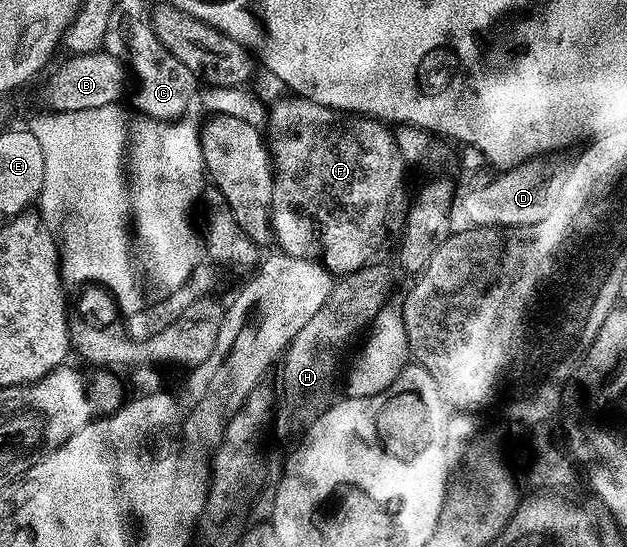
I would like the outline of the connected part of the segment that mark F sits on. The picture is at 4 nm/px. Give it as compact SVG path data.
M288 97L281 99L274 107L267 111L267 154L271 160L271 174L273 176L273 209L271 222L273 225L273 237L280 254L295 259L311 259L320 261L334 276L344 277L354 275L359 269L369 266L378 258L377 250L381 242L387 239L385 222L387 221L387 201L402 186L401 174L407 171L407 166L394 139L394 132L386 124L364 117L354 117L348 113L333 111L329 107L319 105L315 101L307 101L300 97Z

